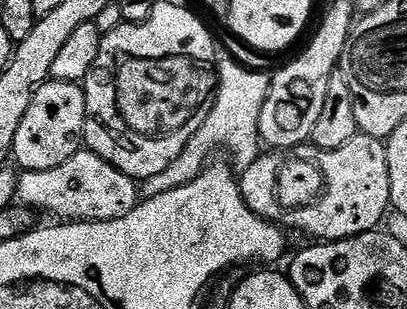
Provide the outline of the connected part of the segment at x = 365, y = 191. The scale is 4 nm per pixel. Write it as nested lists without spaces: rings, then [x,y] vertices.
[[[356,133],[342,148],[325,150],[319,155],[318,165],[326,175],[328,195],[304,212],[304,226],[299,233],[317,234],[320,240],[350,238],[373,229],[371,218],[387,215],[390,210],[390,172],[385,147],[368,134]]]

